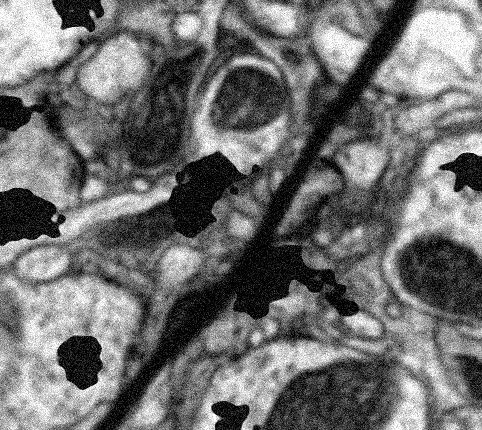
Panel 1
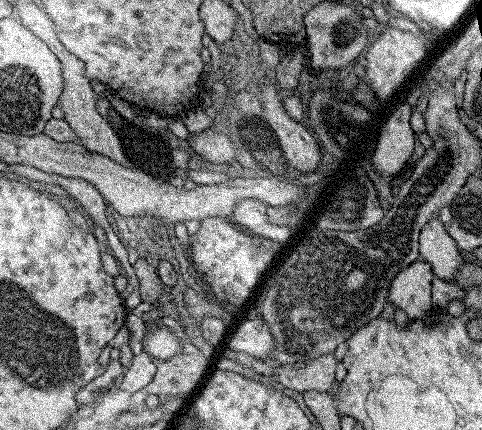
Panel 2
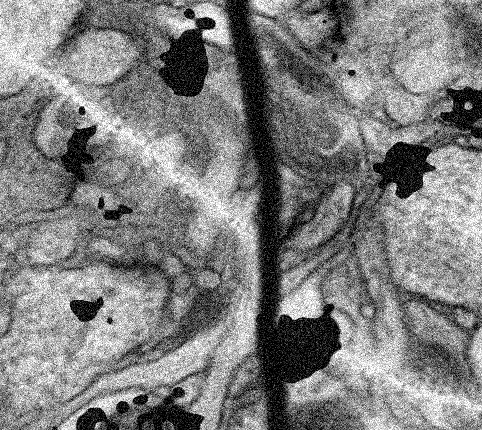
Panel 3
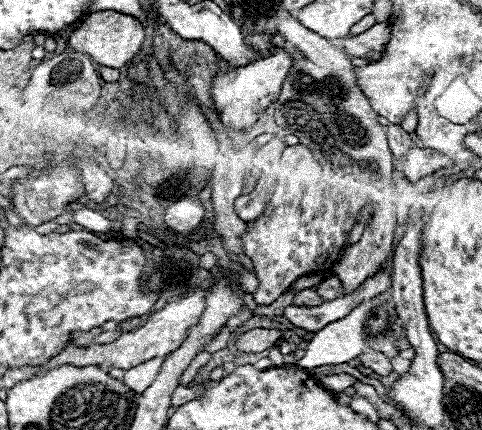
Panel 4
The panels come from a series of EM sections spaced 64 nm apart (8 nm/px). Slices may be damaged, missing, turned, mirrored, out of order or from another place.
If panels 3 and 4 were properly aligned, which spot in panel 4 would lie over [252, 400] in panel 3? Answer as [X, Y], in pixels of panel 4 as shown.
[202, 393]

